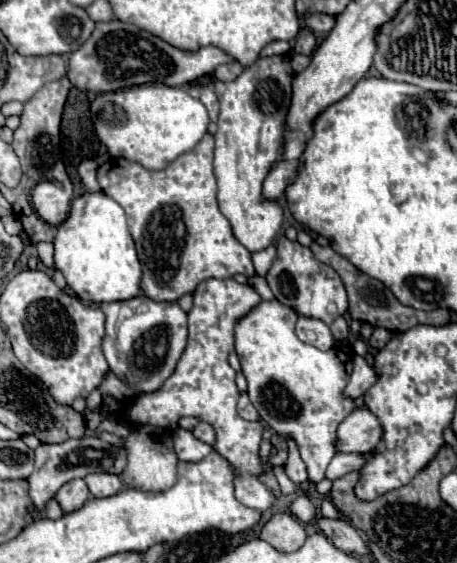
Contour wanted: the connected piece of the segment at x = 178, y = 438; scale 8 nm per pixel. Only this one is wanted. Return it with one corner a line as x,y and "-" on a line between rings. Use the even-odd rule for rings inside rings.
177,428
173,432
173,446
175,446
179,460
185,460
185,462
199,462
209,452
213,452
213,448
209,444
199,442
199,438
195,438
193,432
189,432
185,428

